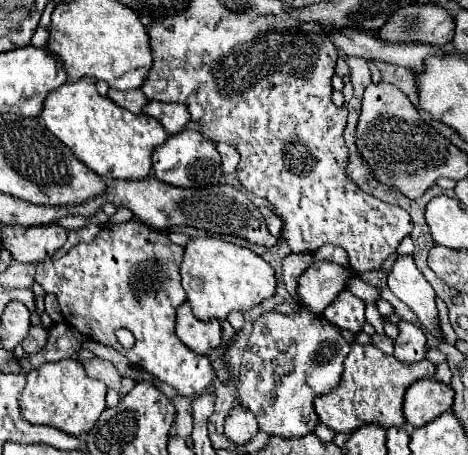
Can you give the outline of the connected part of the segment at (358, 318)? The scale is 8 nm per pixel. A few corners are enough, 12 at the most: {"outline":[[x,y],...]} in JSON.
{"outline":[[344,290],[324,316],[359,332],[366,322],[365,303]]}

